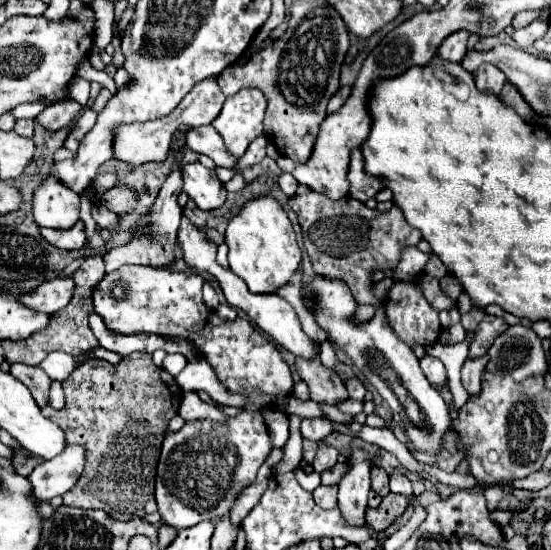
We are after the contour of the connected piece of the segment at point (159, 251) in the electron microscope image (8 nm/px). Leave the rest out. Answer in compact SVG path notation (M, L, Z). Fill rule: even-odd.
M181 166L173 168L169 178L165 180L163 188L159 190L151 210L143 214L131 230L131 240L123 246L111 248L103 254L105 270L113 272L123 264L139 264L139 266L153 266L153 268L173 268L175 262L175 242L177 242L177 228L181 220L181 206L177 204L177 194L181 192Z

